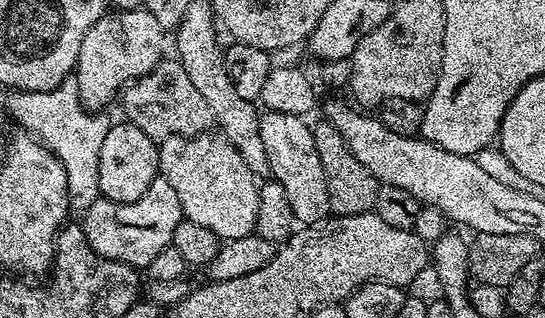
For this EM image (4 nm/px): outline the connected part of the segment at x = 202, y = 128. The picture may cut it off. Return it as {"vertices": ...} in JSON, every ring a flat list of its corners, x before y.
{"vertices":[[161,58,159,65,150,73,146,73,140,79,134,79,122,92,124,99,123,118,127,122,138,125,142,133,146,133,150,138,157,141,169,139,171,135,203,135,213,126,214,120,210,113,210,105,206,105,206,97,198,93,198,88,190,81,190,76,186,74,186,69,175,58]]}

